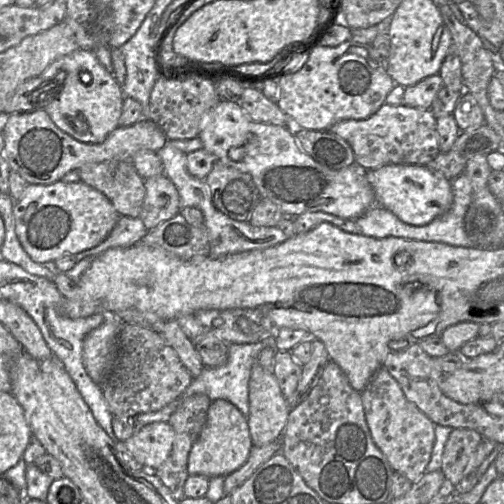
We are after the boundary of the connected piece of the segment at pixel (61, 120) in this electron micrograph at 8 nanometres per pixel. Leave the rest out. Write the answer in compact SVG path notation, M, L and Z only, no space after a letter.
M78 49L62 56L39 75L42 77L42 83L47 83L47 89L40 93L38 105L50 100L50 103L44 106L44 110L62 131L81 142L101 143L119 126L125 95L113 73L100 63L92 50Z

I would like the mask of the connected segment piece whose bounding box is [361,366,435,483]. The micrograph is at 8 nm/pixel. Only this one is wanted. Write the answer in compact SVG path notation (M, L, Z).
M382 366L372 376L361 392L365 418L376 446L386 457L395 472L416 483L426 472L434 442L435 424L410 403L398 382Z

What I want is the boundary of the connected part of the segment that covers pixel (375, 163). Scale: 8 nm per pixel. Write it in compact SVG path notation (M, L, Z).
M383 104L376 113L364 120L342 120L329 131L347 141L354 154L354 163L366 170L378 169L389 164L427 166L439 153L436 118L430 110L400 104Z

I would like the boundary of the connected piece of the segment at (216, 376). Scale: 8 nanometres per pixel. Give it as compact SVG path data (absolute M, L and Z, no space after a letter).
M267 325L267 334L259 341L249 344L229 344L227 362L220 367L210 368L204 367L202 372L195 378L192 378L190 385L185 391L174 401L163 407L162 409L149 413L142 413L136 416L138 427L154 423L168 422L170 416L177 410L180 404L188 397L196 394L205 394L211 401L224 399L235 405L239 411L247 417L249 414L249 379L251 369L258 360L260 352L266 347L275 347L275 330Z

